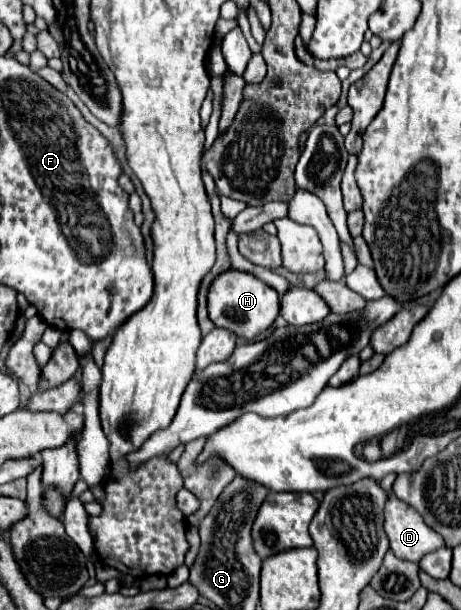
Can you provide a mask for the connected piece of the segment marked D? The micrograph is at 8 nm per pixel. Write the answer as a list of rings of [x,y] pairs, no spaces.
[[[393,493],[385,503],[383,519],[389,549],[399,559],[419,563],[419,559],[429,551],[445,547],[445,543],[441,543],[441,535],[435,535],[421,515],[417,515],[417,511],[407,503],[401,503]]]

